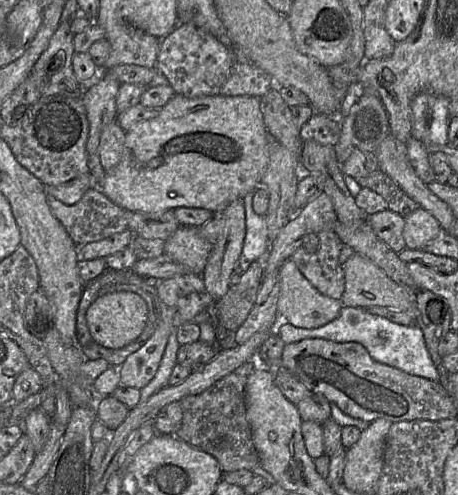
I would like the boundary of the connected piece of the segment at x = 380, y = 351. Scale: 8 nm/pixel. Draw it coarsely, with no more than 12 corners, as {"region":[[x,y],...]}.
{"region":[[343,307],[314,329],[280,322],[285,344],[359,343],[379,363],[431,381],[439,371],[416,323]]}

